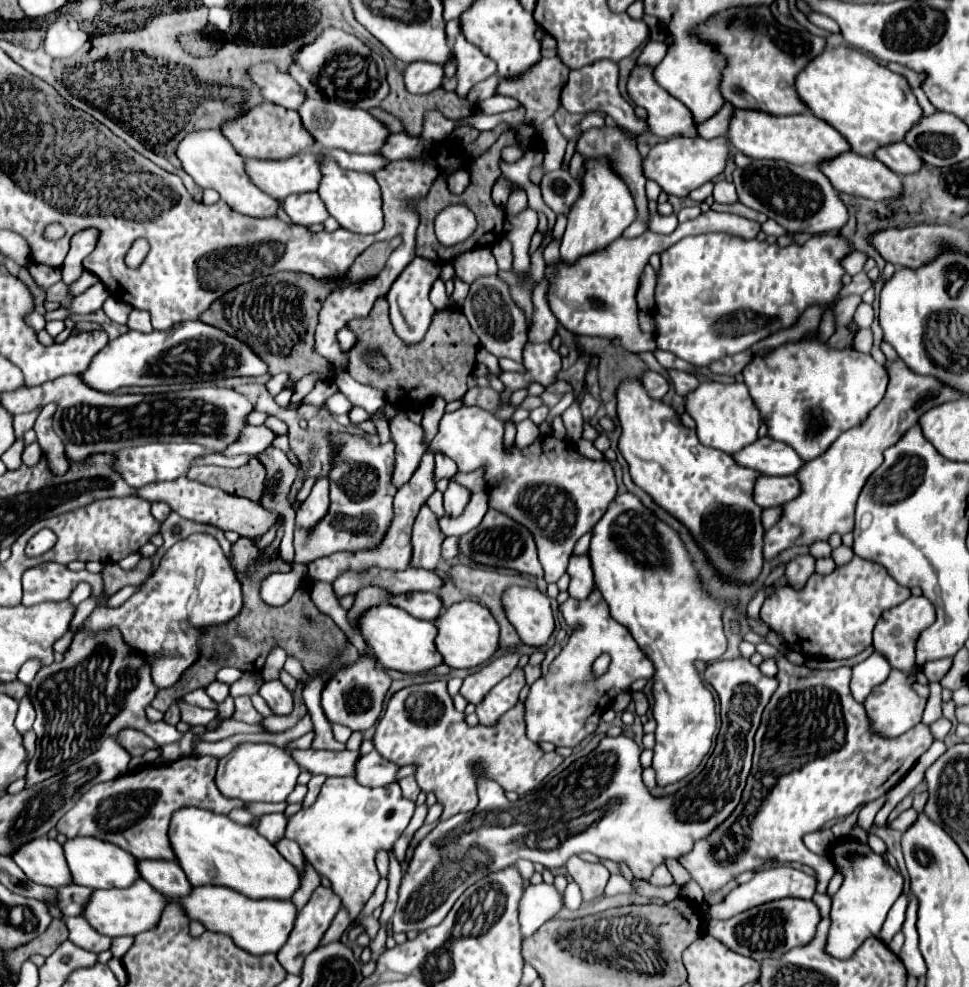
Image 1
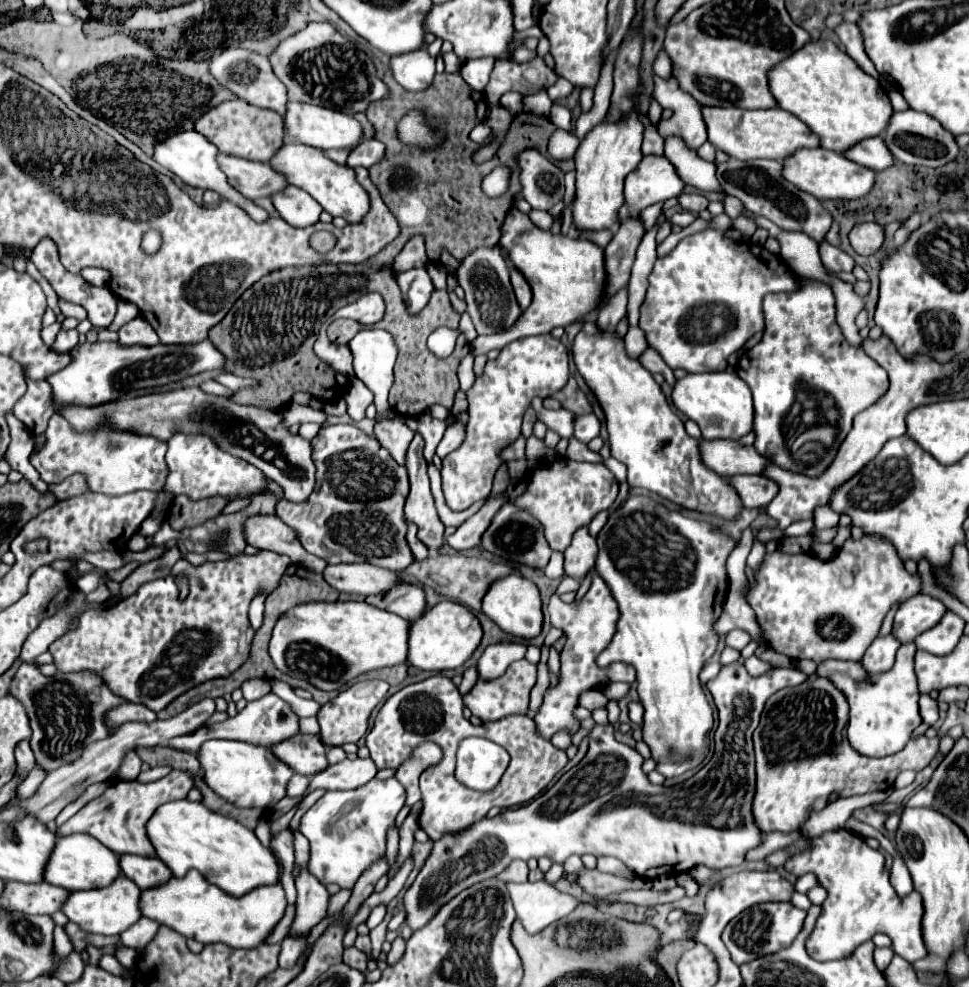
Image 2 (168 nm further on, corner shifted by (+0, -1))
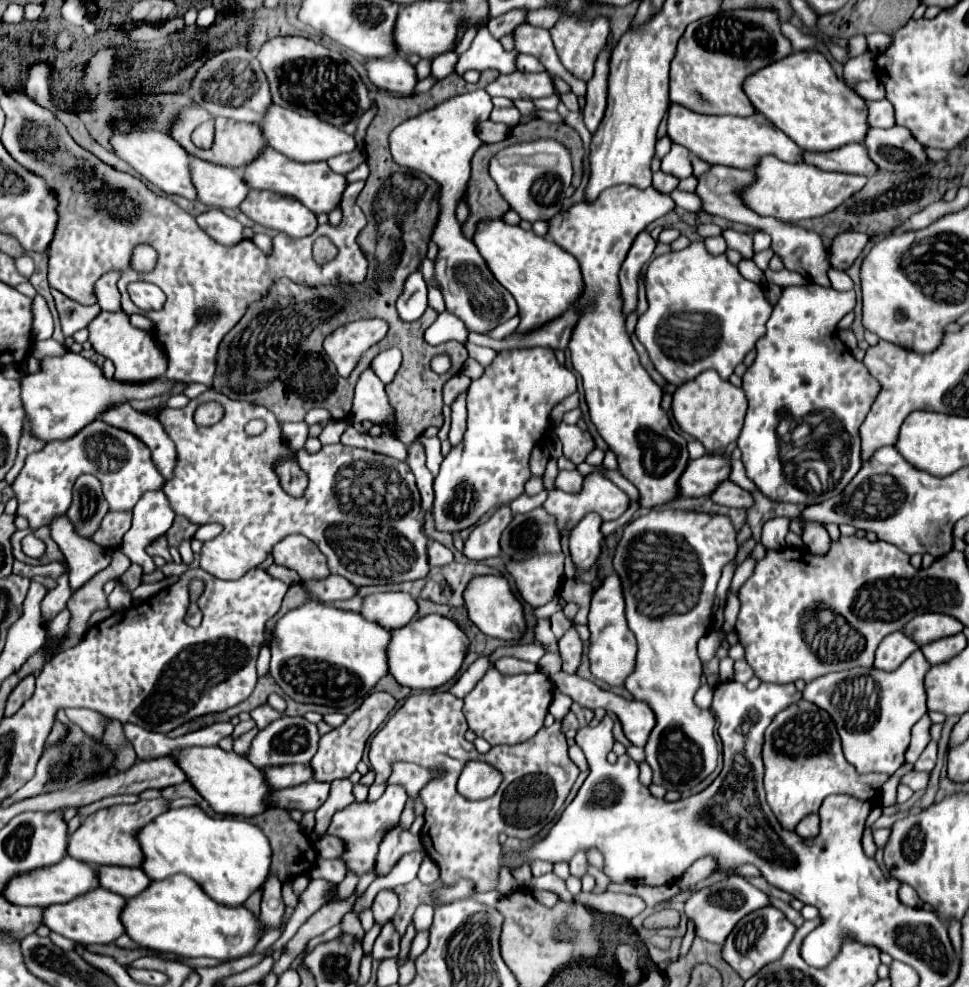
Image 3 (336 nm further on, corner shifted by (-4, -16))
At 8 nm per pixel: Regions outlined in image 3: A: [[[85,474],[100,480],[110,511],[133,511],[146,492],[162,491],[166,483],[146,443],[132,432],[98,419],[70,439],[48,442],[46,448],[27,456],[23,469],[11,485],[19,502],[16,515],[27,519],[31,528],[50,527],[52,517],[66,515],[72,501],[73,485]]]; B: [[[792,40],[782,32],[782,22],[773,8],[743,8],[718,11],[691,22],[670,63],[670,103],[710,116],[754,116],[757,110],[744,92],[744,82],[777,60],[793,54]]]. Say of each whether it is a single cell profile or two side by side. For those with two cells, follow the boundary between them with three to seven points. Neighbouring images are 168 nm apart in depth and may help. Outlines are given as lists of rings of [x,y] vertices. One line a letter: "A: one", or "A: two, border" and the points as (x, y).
A: one
B: one

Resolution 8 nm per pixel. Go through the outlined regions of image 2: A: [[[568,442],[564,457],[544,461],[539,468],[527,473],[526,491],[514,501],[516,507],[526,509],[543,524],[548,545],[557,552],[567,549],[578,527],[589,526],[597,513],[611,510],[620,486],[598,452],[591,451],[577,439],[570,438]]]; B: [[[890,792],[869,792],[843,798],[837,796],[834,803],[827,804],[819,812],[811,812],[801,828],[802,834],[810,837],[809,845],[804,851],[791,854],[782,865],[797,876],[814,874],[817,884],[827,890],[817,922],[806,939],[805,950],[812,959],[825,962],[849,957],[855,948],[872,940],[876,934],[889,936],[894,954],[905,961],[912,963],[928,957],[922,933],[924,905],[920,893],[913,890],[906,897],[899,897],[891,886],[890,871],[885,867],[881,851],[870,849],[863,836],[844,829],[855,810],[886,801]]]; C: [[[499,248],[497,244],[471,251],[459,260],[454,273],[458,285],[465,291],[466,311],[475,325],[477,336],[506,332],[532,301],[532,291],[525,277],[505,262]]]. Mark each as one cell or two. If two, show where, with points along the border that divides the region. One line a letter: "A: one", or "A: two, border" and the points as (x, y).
A: two, border (564, 457), (578, 461), (600, 462), (602, 464)
B: two, border (843, 829), (827, 830), (810, 838)
C: two, border (510, 266), (509, 279), (517, 304), (522, 309)

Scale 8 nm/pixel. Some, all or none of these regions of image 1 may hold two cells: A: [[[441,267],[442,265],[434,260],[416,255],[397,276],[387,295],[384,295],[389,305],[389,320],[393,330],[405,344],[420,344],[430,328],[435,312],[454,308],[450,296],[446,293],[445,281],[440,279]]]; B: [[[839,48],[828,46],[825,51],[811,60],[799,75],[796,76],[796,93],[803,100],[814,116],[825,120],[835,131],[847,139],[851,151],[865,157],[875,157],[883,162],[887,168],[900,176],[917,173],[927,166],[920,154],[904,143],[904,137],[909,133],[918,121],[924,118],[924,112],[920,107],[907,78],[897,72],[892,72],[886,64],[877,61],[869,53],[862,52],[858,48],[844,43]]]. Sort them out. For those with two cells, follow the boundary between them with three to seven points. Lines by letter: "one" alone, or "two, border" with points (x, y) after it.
A: two, border (439, 278), (432, 284), (429, 290), (429, 301), (436, 310)
B: two, border (903, 142), (896, 141), (885, 145), (874, 156)

